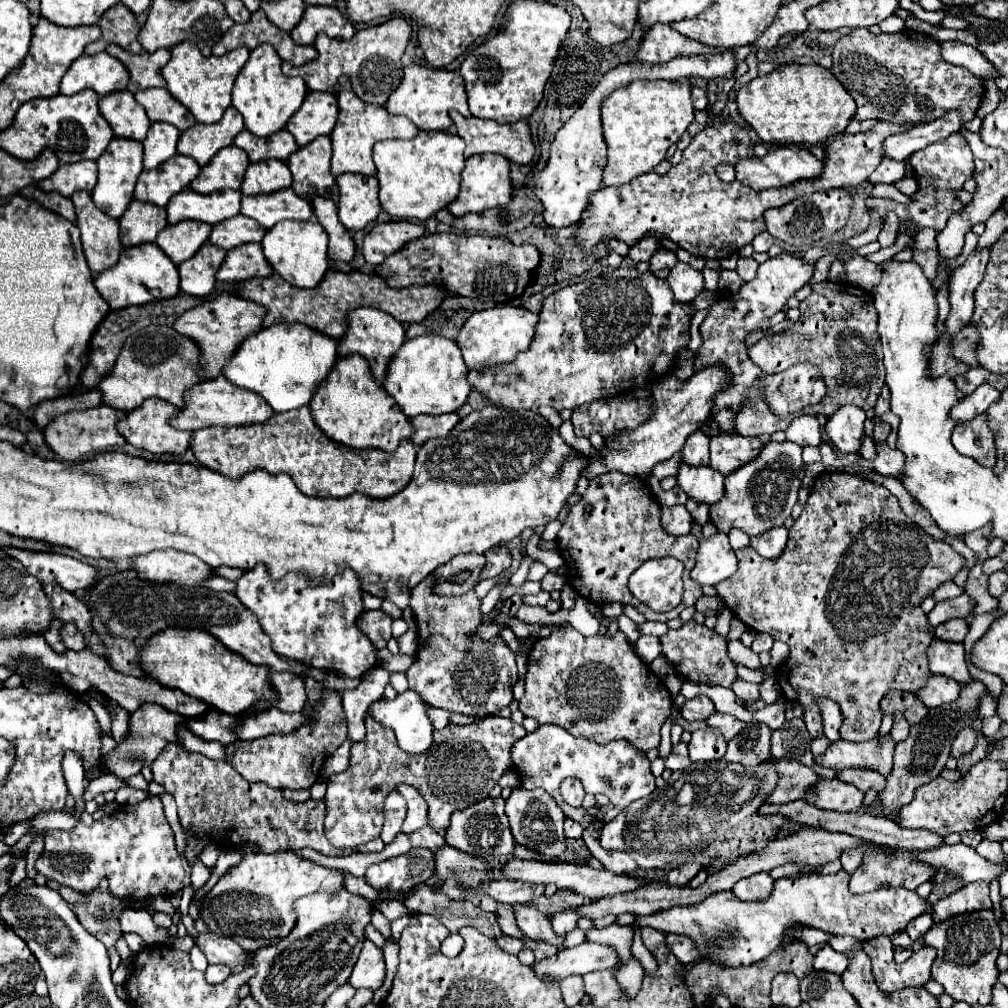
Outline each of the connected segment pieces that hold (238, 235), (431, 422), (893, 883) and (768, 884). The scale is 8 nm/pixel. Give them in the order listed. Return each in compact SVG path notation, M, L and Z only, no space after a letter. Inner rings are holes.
M238 215L234 219L226 219L226 221L220 221L218 225L214 225L212 233L210 233L210 243L228 251L242 243L262 241L264 233L266 231L254 219L250 219L246 215Z
M446 413L446 415L438 415L438 417L430 417L430 415L414 417L414 421L410 421L414 425L414 433L412 433L410 441L414 445L422 445L432 437L446 437L446 433L450 433L450 429L458 421L460 419L456 413Z
M890 849L890 853L868 853L856 873L850 875L850 891L870 893L880 887L916 889L924 881L932 881L934 875L934 869L914 861L912 851Z
M754 873L750 877L740 879L732 887L732 893L742 901L760 901L770 895L772 885L774 885L774 879L768 873Z

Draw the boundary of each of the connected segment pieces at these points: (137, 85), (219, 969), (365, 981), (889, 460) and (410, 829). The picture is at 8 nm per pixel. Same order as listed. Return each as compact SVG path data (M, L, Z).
M108 45L106 53L110 53L112 57L120 59L128 71L130 71L130 83L128 83L128 91L136 93L138 89L146 89L146 87L164 87L166 81L160 75L160 69L150 61L150 55L134 55L124 51L118 45Z
M210 965L206 969L206 981L208 983L222 983L232 971L226 965Z
M366 939L348 983L350 983L354 989L364 987L364 989L376 991L376 989L382 987L384 977L386 977L386 965L384 965L382 949L378 949L374 943L370 943L370 941Z
M884 441L884 443L878 445L878 449L876 449L876 459L874 459L870 465L872 465L872 469L878 471L880 475L896 477L896 475L900 473L898 469L902 469L902 465L904 465L904 453L898 451L898 449L890 449L890 447L886 445L886 441Z
M396 785L396 791L402 793L402 797L408 803L408 815L404 819L404 833L414 833L416 829L426 825L428 805L422 799L422 795L416 789L412 789L410 785Z

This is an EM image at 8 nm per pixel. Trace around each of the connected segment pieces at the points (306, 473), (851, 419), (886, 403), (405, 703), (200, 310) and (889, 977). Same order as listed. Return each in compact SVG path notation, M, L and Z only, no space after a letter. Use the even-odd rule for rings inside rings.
M306 405L294 411L274 413L266 423L252 423L252 425L242 425L242 427L206 427L206 429L194 431L190 439L190 449L194 457L200 461L200 465L212 471L218 471L230 479L238 479L244 473L254 471L254 469L266 469L272 475L286 473L294 479L296 487L304 495L310 495L310 497L346 497L354 491L366 493L376 499L392 497L410 483L414 461L416 461L416 449L408 439L402 441L402 445L398 445L394 453L386 453L382 449L358 451L358 449L344 447L342 443L334 443L314 425L310 417L310 407Z
M844 405L838 413L832 413L824 425L828 443L840 453L856 453L862 447L864 435L864 411L854 405Z
M884 387L882 393L880 393L880 397L878 397L878 403L876 403L876 407L874 407L874 413L876 413L878 417L882 417L882 415L888 413L888 411L890 411L890 391Z
M414 691L398 693L394 699L382 697L372 703L368 715L382 727L396 733L398 745L406 753L424 753L430 747L432 723L426 715L426 703Z
M220 293L216 299L200 303L198 307L178 317L178 321L174 323L174 329L178 333L184 333L186 337L192 337L198 349L202 349L202 361L198 361L198 365L202 365L204 379L214 379L222 373L224 363L234 355L238 345L246 337L262 329L264 313L266 309L254 301L242 301L240 297L234 297L230 293Z
M884 935L864 941L864 951L872 959L872 973L874 973L874 979L878 983L880 991L892 993L892 991L898 991L904 987L922 987L930 979L930 967L932 967L932 961L936 959L936 949L934 947L922 947L922 949L914 951L914 955L908 961L896 963L892 953L890 953L890 944L892 944L890 937Z

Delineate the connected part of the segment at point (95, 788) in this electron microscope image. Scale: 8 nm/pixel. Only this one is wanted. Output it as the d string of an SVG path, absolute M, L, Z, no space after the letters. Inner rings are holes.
M105 773L88 783L84 791L84 800L92 800L101 793L116 791L127 784L110 773Z

